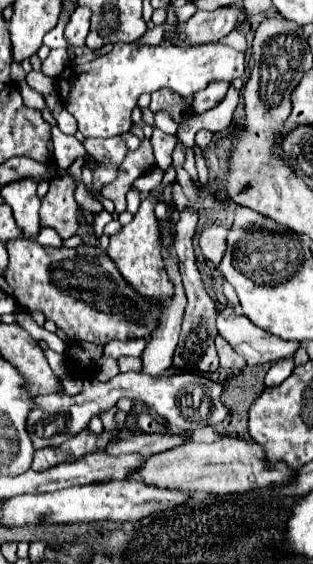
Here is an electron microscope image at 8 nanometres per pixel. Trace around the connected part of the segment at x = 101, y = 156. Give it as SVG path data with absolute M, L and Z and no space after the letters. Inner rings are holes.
M121 137L113 139L85 139L85 149L93 157L93 183L87 185L89 195L109 185L119 171L119 165L127 157L127 145Z

